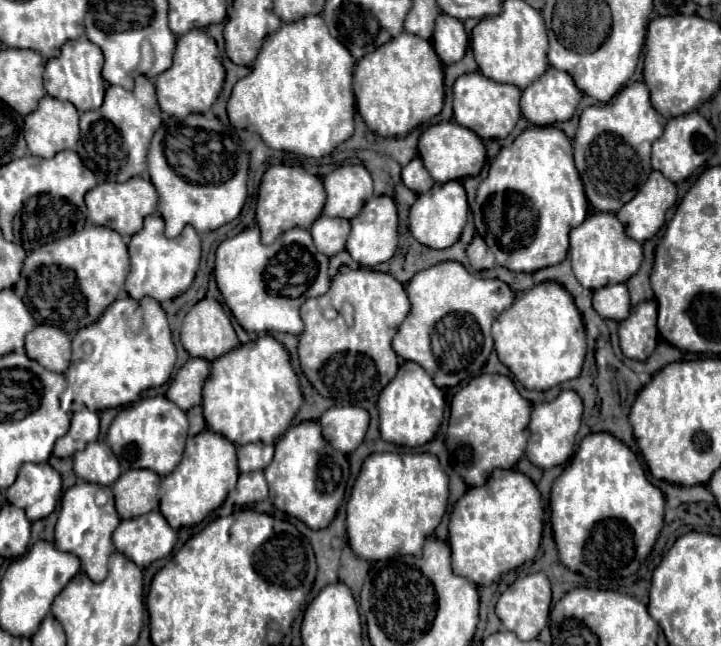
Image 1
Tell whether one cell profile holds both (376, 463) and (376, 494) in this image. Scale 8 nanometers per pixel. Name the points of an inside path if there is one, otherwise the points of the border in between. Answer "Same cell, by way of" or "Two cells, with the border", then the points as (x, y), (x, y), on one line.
Same cell, by way of (385, 463), (382, 492)

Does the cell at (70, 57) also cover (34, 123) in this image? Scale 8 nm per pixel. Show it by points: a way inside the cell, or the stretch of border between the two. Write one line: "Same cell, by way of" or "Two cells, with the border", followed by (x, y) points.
Two cells, with the border (46, 95), (53, 96), (53, 98), (64, 100), (68, 103), (74, 104), (75, 108), (77, 108), (77, 110), (80, 113)

